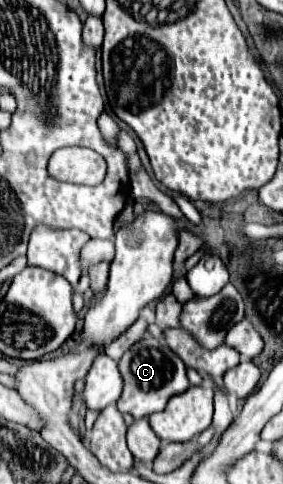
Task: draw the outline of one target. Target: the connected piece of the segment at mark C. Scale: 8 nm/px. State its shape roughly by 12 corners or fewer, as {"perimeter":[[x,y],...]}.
{"perimeter":[[147,335],[121,365],[121,413],[165,409],[189,389],[187,367]]}

